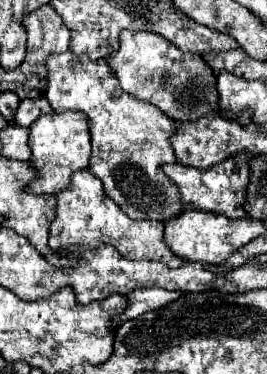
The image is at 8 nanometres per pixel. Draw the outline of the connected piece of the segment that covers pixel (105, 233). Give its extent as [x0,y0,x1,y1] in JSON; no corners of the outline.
[48,170,184,268]

